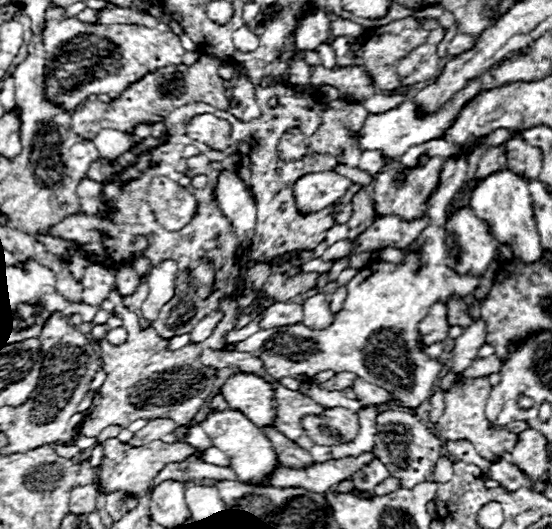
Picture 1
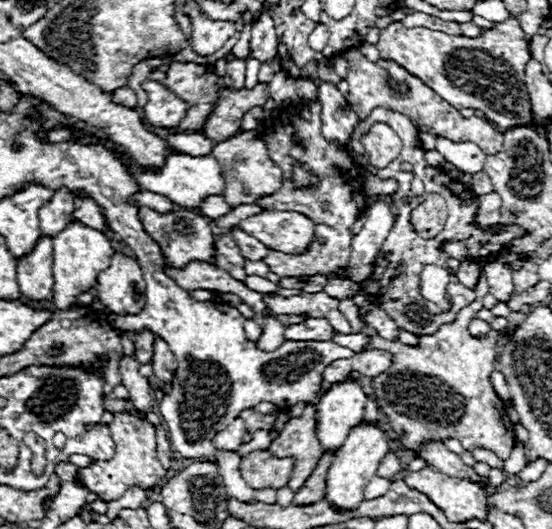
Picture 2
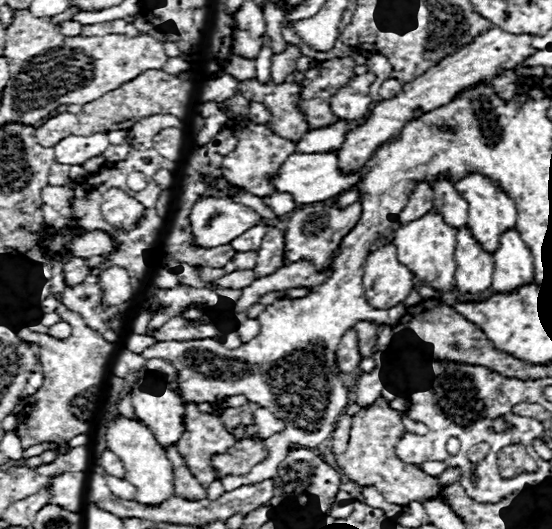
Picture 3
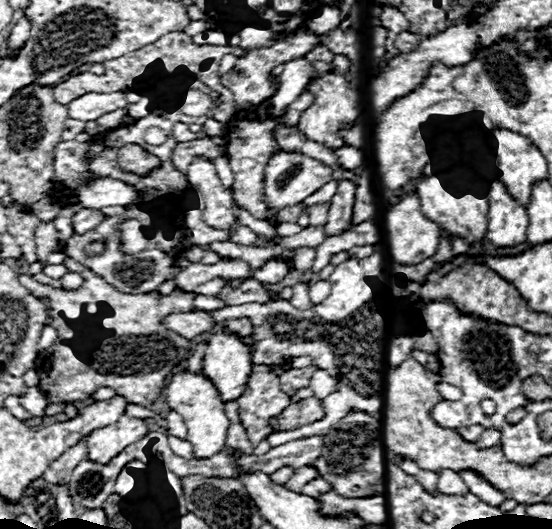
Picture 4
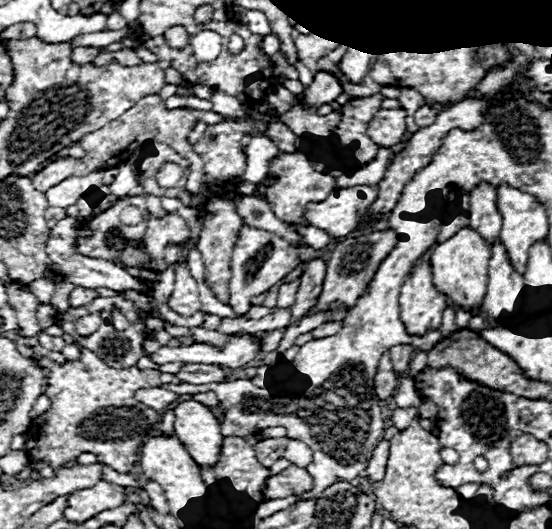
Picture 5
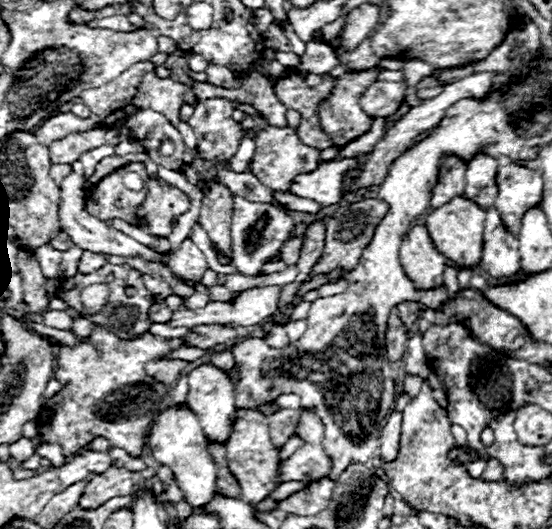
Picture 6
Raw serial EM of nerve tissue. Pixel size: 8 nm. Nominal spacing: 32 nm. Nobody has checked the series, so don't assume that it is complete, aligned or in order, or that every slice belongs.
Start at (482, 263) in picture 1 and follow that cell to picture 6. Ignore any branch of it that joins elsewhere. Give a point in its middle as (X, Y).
(423, 262)

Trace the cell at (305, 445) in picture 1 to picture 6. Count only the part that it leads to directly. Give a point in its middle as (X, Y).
(253, 458)

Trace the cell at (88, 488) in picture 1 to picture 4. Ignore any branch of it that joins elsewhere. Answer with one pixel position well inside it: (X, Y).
(61, 473)

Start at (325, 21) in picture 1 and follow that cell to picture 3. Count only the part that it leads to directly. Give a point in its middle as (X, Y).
(248, 42)

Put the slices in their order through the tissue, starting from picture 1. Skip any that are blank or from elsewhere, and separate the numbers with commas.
1, 2, 3, 4, 5, 6

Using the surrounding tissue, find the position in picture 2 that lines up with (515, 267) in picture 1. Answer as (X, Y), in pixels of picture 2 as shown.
(82, 314)

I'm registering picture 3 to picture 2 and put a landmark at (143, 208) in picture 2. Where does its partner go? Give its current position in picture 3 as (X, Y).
(359, 204)

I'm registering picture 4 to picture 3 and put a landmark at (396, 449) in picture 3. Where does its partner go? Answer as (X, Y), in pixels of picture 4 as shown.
(427, 413)

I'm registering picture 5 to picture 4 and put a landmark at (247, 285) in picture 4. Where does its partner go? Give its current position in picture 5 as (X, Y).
(210, 367)

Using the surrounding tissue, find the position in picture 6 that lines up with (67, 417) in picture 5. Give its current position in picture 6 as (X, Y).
(77, 400)

